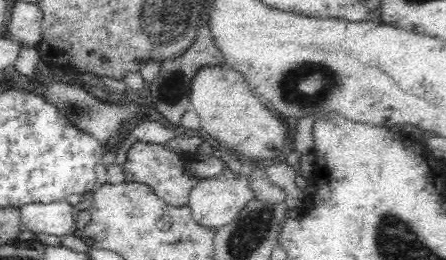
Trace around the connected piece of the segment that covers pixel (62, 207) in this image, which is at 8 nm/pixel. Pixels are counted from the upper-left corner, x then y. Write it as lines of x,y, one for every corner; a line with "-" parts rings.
67,199
47,204
31,203
19,209
23,230
51,236
74,233
75,209

